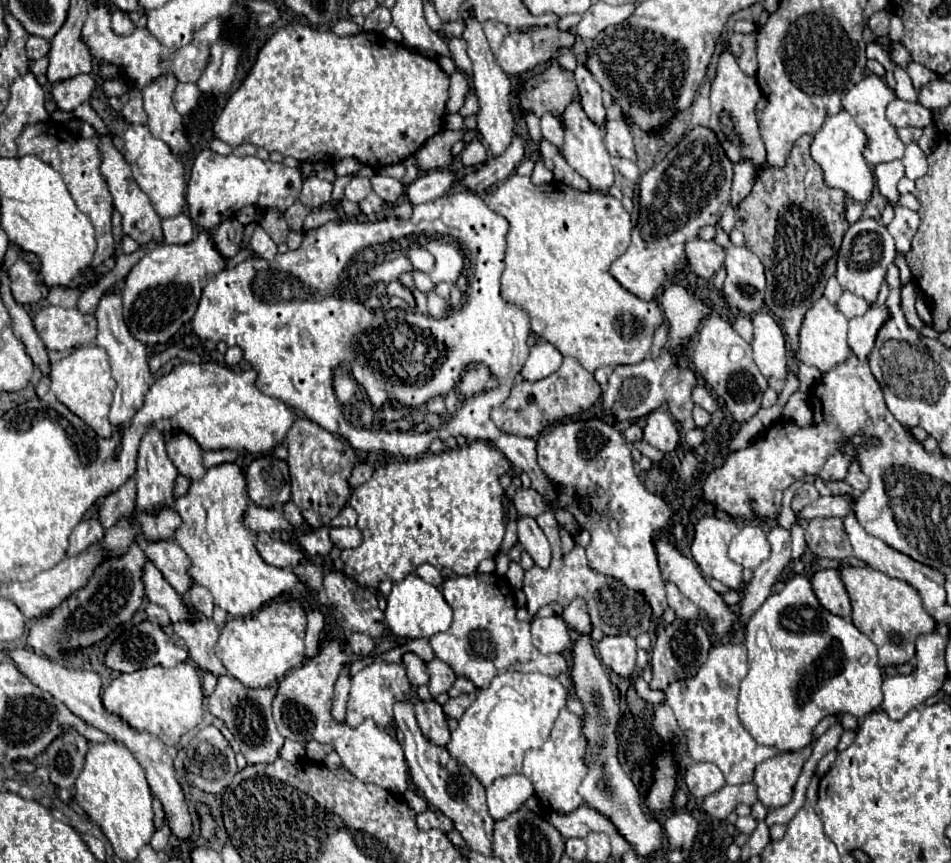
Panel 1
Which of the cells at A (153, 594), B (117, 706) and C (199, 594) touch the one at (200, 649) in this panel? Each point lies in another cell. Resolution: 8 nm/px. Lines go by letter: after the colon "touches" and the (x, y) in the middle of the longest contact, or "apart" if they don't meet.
A: touches (186, 620)
B: touches (195, 665)
C: touches (203, 615)

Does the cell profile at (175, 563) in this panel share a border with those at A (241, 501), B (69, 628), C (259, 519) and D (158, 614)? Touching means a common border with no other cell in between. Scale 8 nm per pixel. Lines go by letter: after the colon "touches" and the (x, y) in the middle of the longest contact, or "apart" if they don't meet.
A: touches (187, 556)
B: touches (144, 552)
C: apart
D: apart

